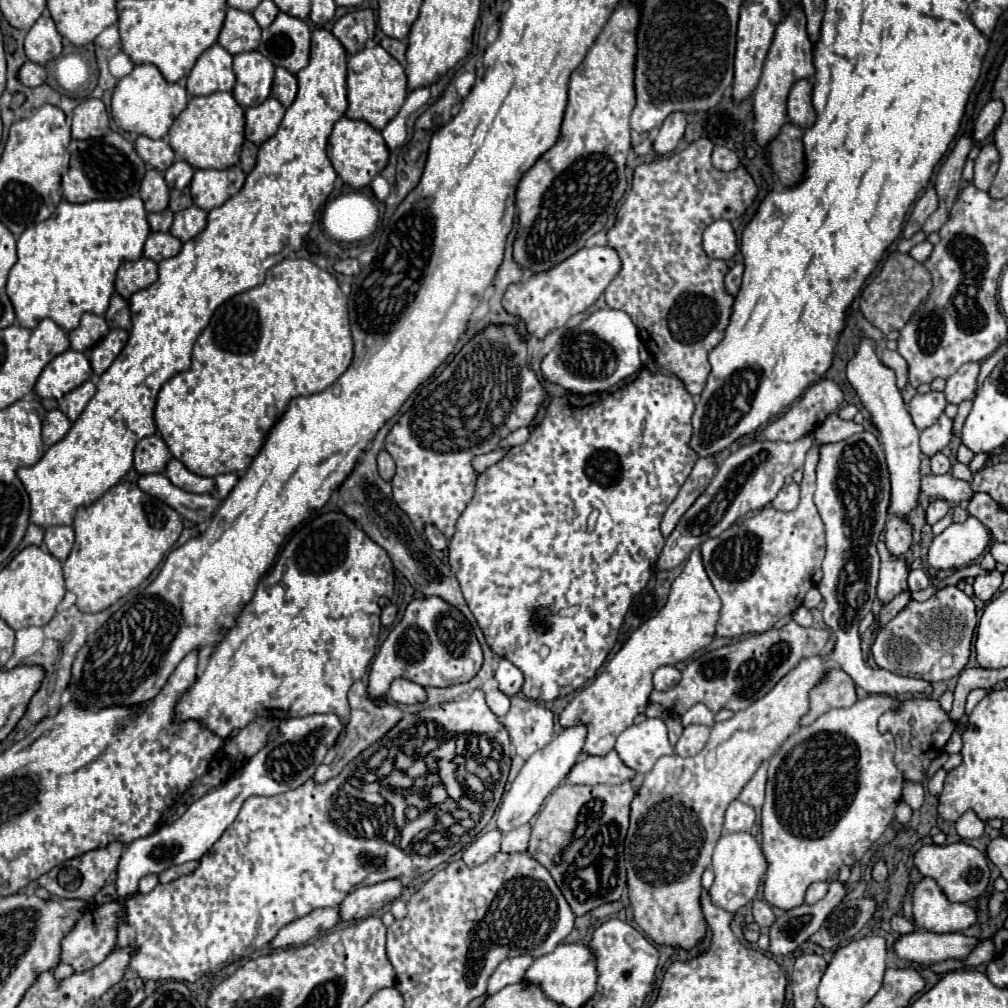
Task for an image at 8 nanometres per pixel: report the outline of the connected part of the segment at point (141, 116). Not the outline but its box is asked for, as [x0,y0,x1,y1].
[111,64,187,138]

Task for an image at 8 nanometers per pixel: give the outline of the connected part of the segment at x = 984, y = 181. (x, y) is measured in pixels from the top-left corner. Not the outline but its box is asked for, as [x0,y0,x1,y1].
[973,144,999,190]

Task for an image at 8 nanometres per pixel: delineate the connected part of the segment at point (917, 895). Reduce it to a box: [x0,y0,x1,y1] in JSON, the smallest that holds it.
[913,878,977,932]

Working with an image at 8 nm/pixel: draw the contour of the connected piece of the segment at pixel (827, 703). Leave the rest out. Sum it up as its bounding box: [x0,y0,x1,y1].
[799,666,857,726]

